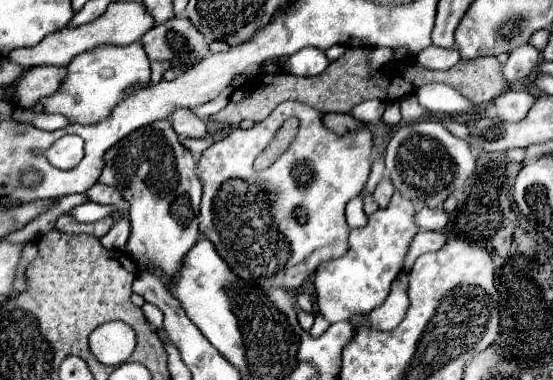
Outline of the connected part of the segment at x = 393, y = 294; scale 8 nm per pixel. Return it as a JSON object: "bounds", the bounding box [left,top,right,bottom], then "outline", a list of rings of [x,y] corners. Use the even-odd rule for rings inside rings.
{"bounds":[366,271,410,331],"outline":[[[402,271],[396,277],[396,281],[392,283],[392,291],[386,297],[386,301],[366,317],[368,317],[368,323],[370,323],[372,329],[392,331],[406,317],[408,307],[410,307],[410,301],[408,301],[408,273]]]}

